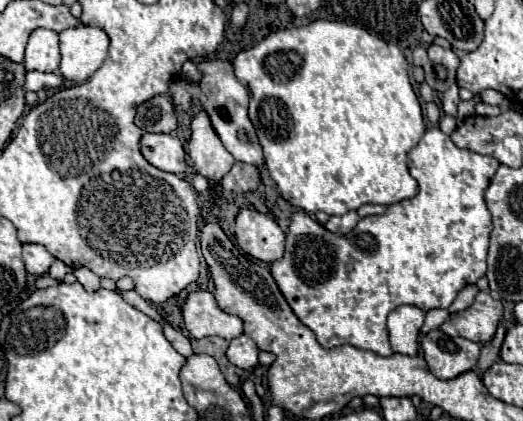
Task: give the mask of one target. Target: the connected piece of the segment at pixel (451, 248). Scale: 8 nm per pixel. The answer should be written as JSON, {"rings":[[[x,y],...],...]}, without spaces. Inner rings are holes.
{"rings":[[[438,126],[426,130],[408,158],[410,174],[420,186],[418,196],[390,204],[384,214],[362,218],[346,236],[332,234],[308,214],[298,212],[294,214],[286,234],[284,258],[270,266],[282,296],[300,322],[316,334],[322,348],[352,344],[360,350],[392,356],[394,350],[388,342],[386,328],[388,312],[402,304],[416,304],[422,312],[432,308],[448,308],[464,286],[476,284],[476,280],[486,274],[486,252],[492,220],[484,204],[484,188],[496,174],[500,162],[492,156],[458,148]]]}

